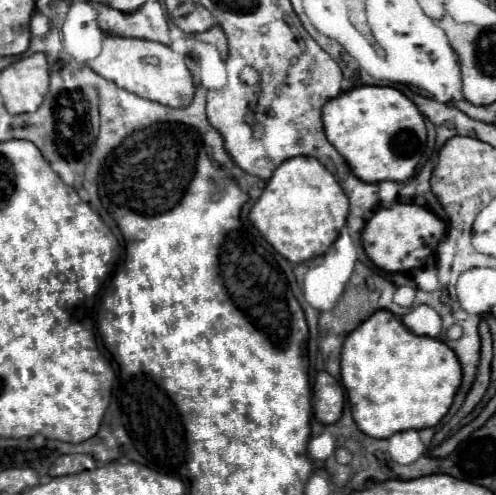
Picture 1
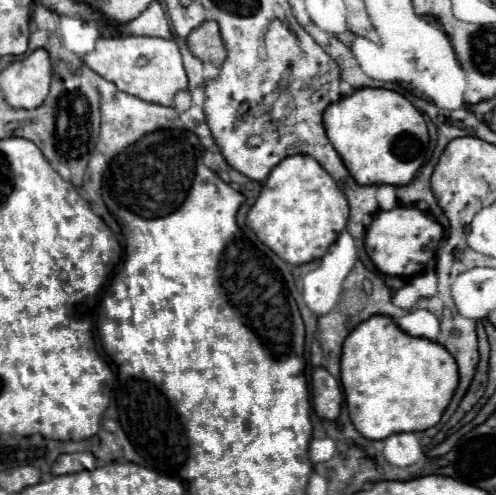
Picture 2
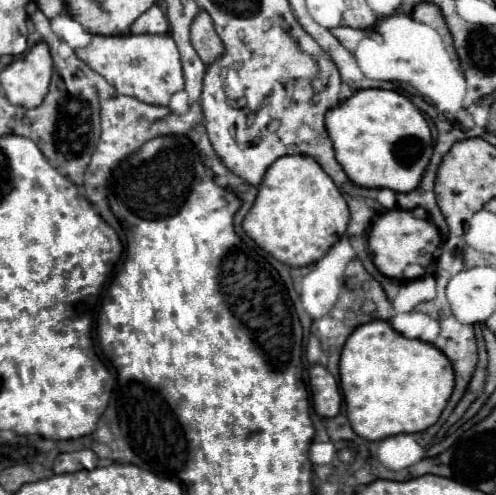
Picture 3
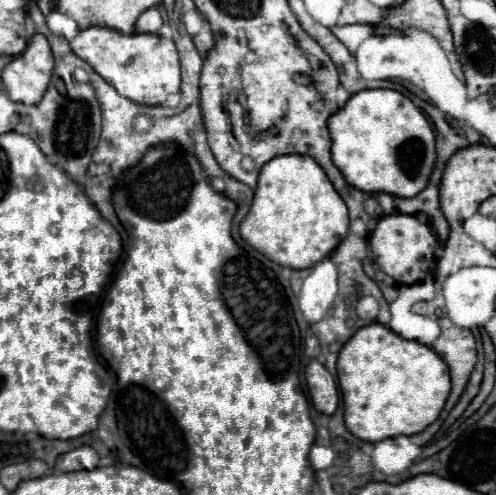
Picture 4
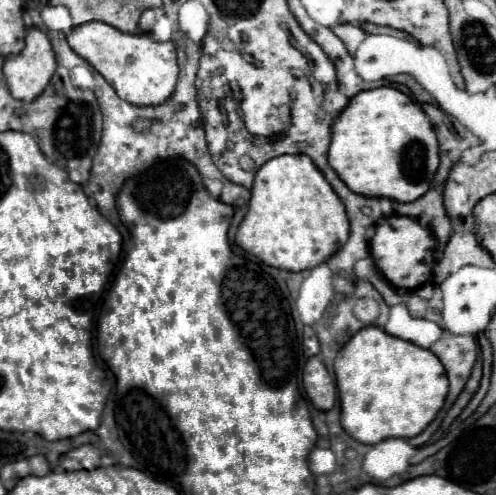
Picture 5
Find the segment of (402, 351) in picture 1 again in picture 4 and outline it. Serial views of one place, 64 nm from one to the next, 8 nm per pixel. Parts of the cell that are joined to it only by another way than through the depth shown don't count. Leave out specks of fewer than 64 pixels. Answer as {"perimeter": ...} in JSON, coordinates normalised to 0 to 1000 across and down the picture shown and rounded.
{"perimeter":[[[762,651],[726,663],[694,695],[694,703],[681,715],[677,747],[681,747],[681,776],[694,812],[698,865],[734,893],[766,893],[774,885],[790,885],[806,877],[815,881],[847,877],[887,840],[895,812],[907,796],[907,760],[895,727],[887,727],[887,719],[879,719],[871,703],[843,695],[835,687],[815,687]]]}

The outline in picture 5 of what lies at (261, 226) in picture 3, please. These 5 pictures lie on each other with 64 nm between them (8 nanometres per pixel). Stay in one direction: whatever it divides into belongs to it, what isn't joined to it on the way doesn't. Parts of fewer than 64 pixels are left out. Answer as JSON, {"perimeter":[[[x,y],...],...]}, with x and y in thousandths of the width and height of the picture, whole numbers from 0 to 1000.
{"perimeter":[[[617,311],[540,323],[516,347],[500,432],[480,457],[476,493],[532,533],[609,549],[653,533],[702,485],[706,453],[690,404]]]}

